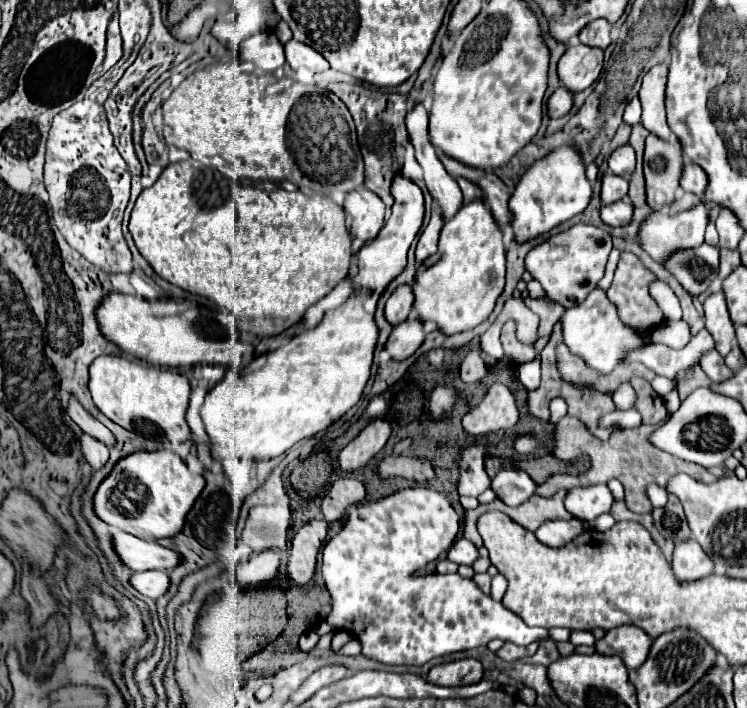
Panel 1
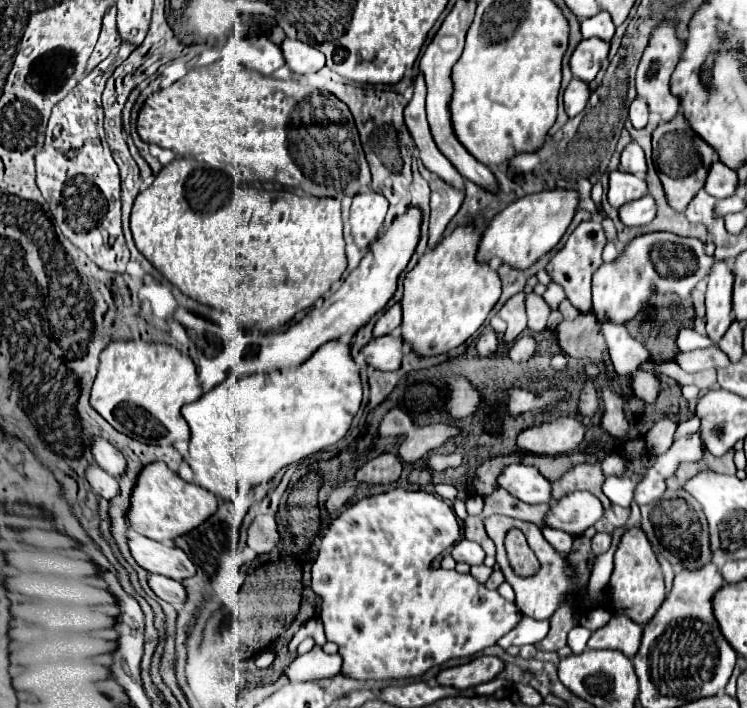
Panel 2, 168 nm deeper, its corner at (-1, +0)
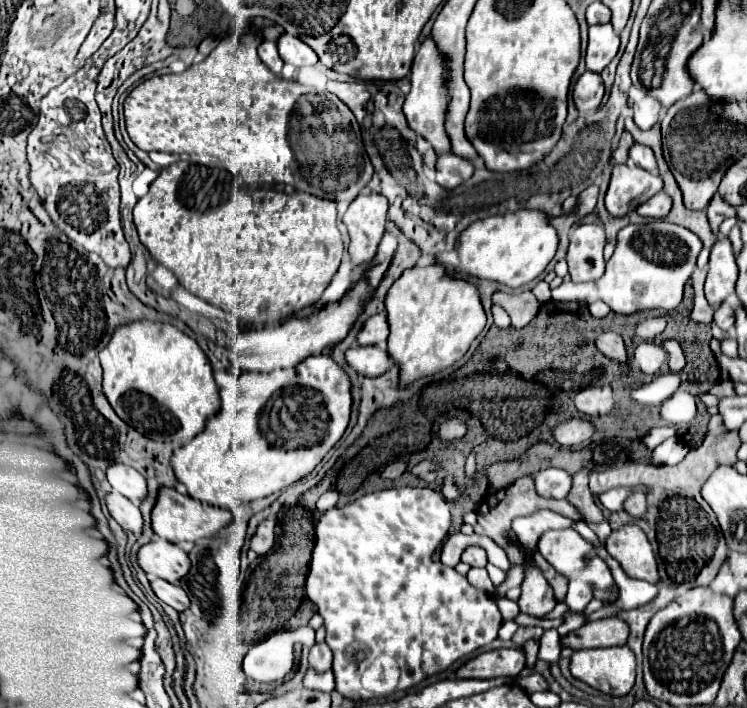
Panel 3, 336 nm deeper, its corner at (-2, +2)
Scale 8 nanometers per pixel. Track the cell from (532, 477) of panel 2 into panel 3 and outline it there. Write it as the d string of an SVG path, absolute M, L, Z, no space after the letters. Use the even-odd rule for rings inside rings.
M548 468L532 474L536 490L544 498L566 498L572 488L572 476L560 468Z

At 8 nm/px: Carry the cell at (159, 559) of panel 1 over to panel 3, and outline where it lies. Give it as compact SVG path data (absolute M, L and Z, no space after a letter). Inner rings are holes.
M154 538L138 550L138 564L146 574L156 574L170 584L180 582L190 570L188 554L162 538Z

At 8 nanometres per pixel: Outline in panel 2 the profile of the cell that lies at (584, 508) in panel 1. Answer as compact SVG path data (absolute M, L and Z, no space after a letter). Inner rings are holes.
M577 490L563 496L547 514L547 526L579 536L603 516L603 504L587 490Z

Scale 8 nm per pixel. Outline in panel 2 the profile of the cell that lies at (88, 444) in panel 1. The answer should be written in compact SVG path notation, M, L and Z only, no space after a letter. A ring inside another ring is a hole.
M89 464L89 468L87 468L87 480L89 480L89 484L91 484L91 488L95 490L95 494L99 494L99 496L103 496L103 498L113 498L115 494L117 494L117 480L115 478L111 478L111 474L107 474L103 468L99 468L99 464Z

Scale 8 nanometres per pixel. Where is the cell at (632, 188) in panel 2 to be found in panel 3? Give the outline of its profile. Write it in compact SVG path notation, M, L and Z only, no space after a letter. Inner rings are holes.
M628 164L614 166L610 188L606 192L606 208L612 216L624 216L662 188L664 182L658 174Z

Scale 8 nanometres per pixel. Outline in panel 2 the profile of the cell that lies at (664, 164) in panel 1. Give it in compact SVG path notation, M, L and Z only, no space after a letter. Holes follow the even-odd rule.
M681 112L675 120L663 122L653 130L653 158L659 168L659 180L663 184L667 204L675 212L683 212L683 208L687 208L695 192L703 188L707 168L711 166L711 162L715 162L715 154L711 152L711 148L707 148L707 144L703 144L703 140L699 140L699 136L691 132L691 128L687 128Z

